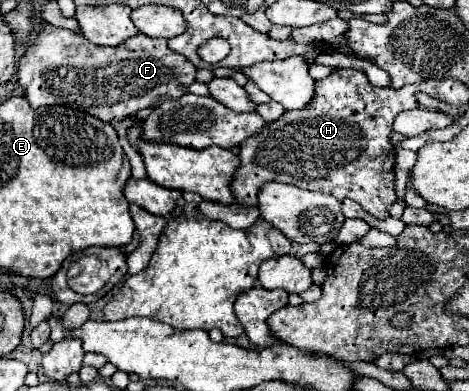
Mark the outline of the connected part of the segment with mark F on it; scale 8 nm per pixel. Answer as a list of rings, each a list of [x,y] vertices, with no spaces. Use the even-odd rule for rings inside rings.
[[[43,23],[37,29],[37,35],[27,45],[23,57],[19,59],[19,71],[17,71],[17,83],[25,93],[25,99],[33,109],[43,105],[73,105],[105,123],[121,121],[137,113],[137,109],[157,107],[165,99],[177,99],[187,93],[187,87],[195,81],[195,65],[189,63],[183,55],[171,51],[167,47],[165,39],[151,39],[145,35],[131,37],[129,41],[123,41],[115,47],[99,47],[89,43],[83,35],[53,27],[49,23]]]

